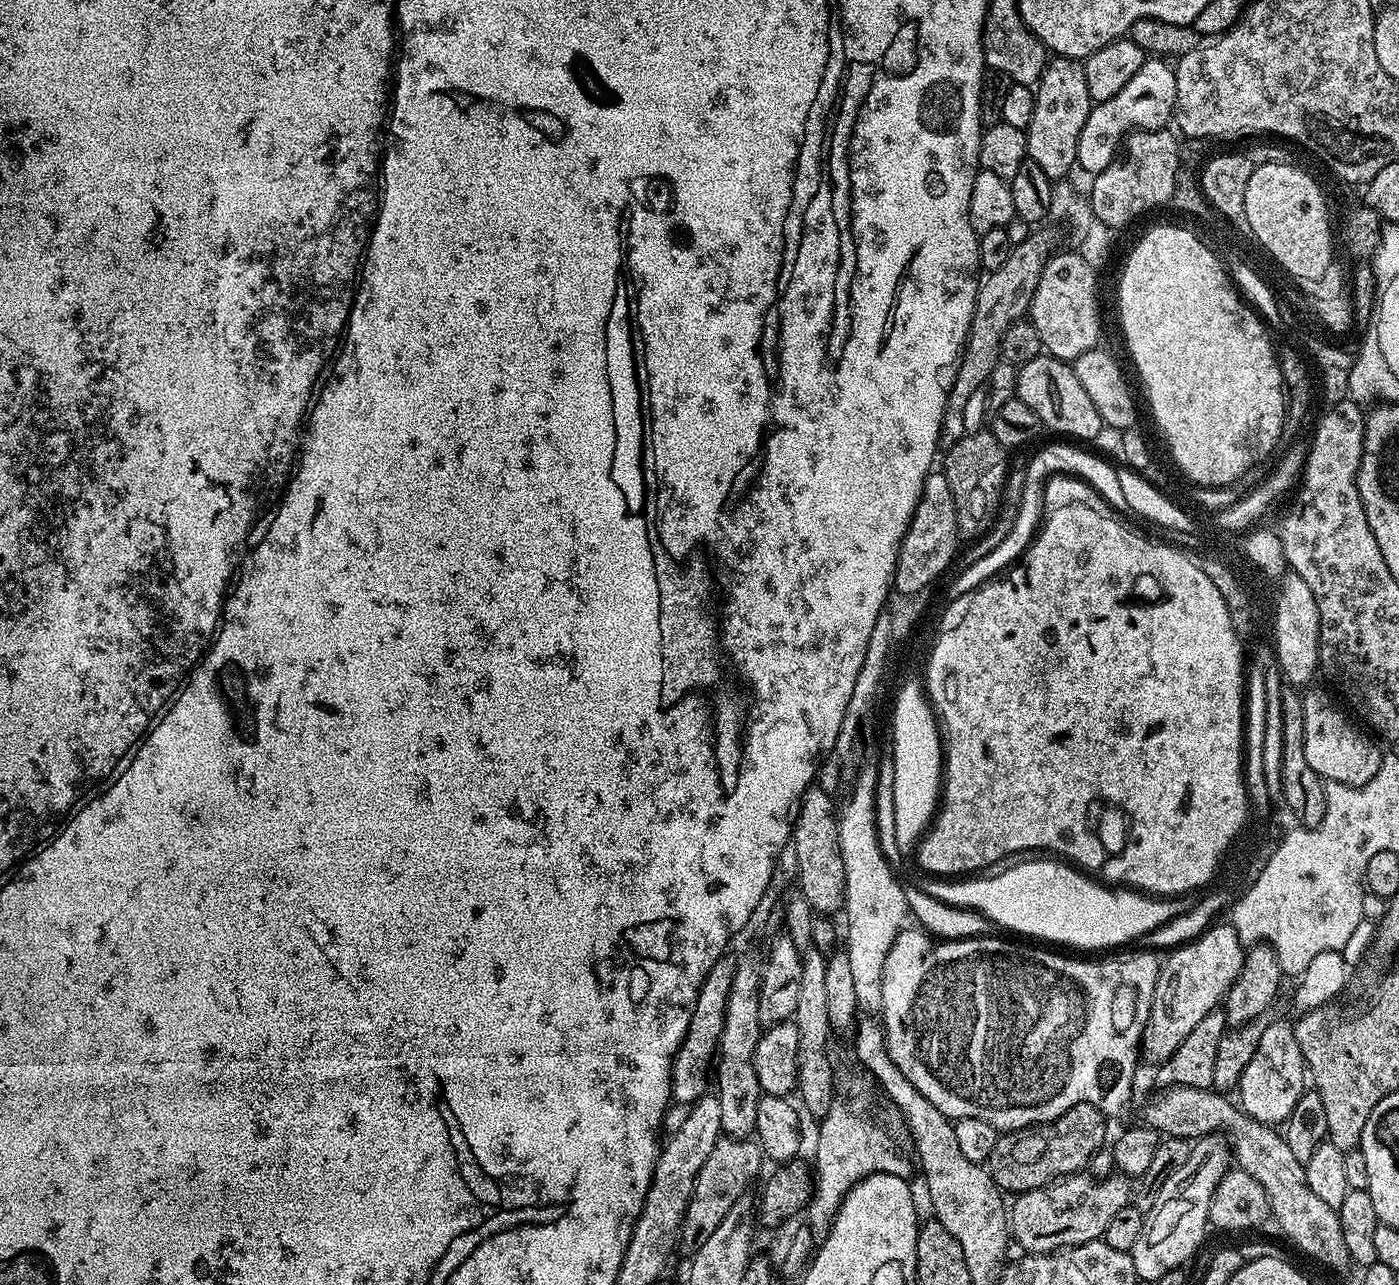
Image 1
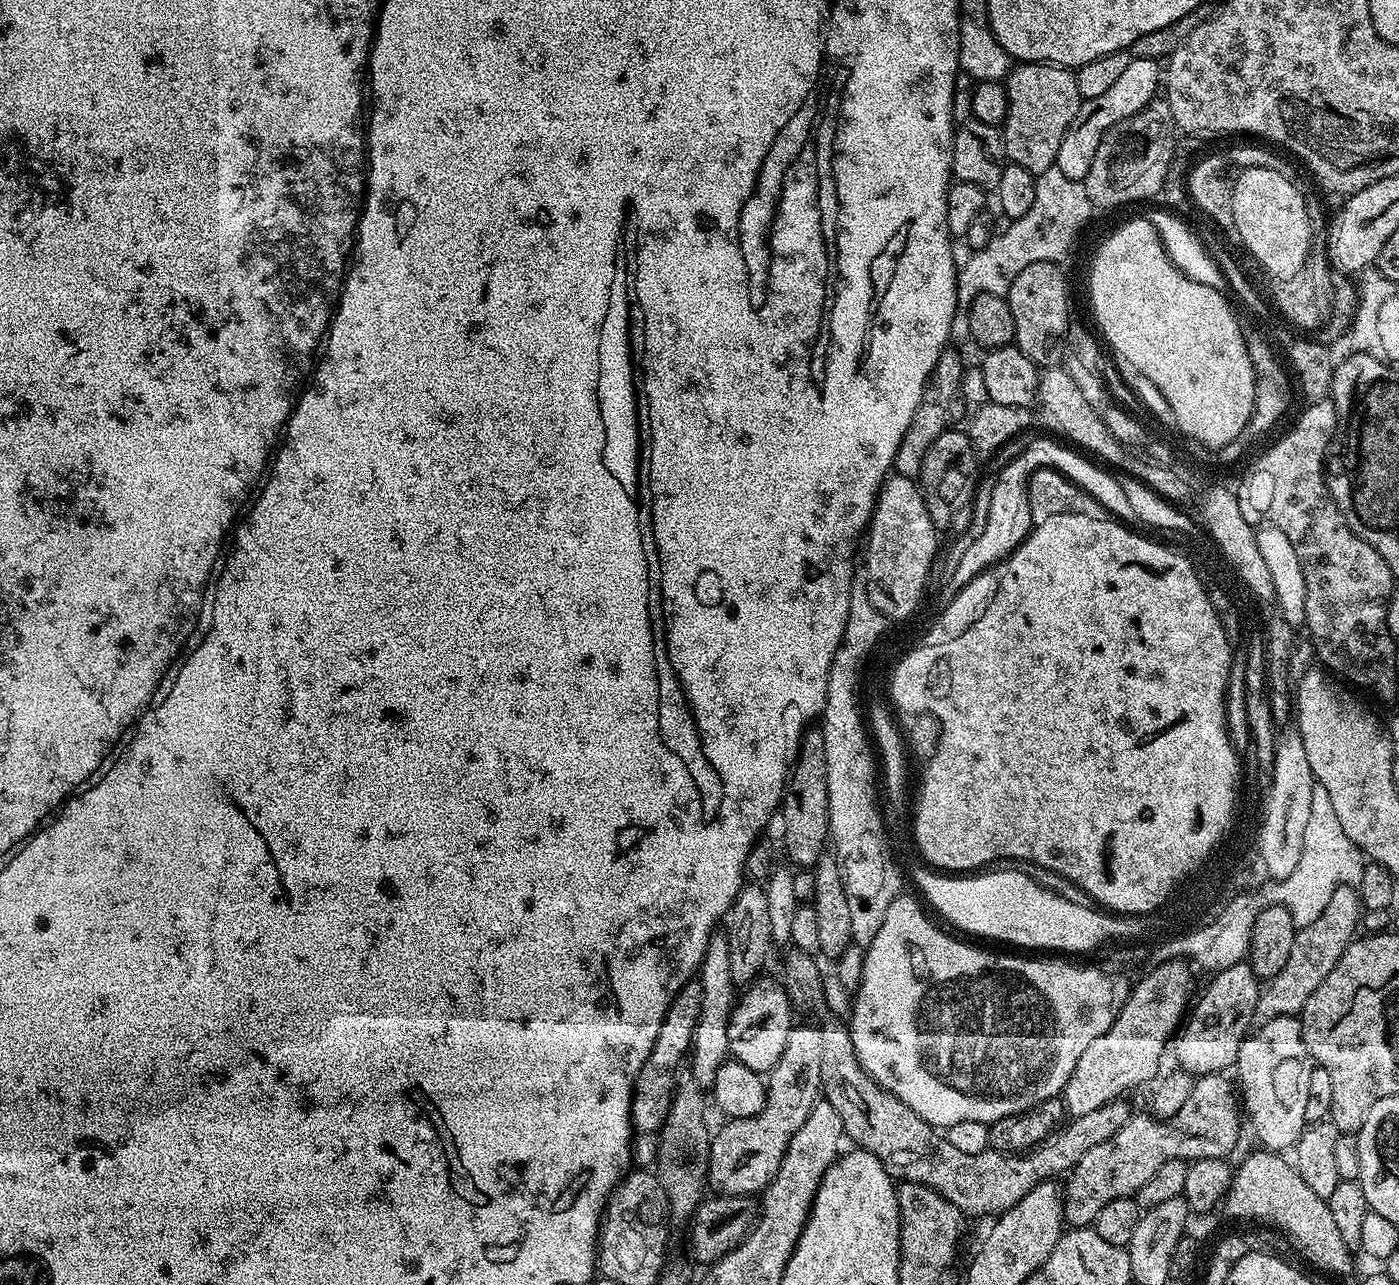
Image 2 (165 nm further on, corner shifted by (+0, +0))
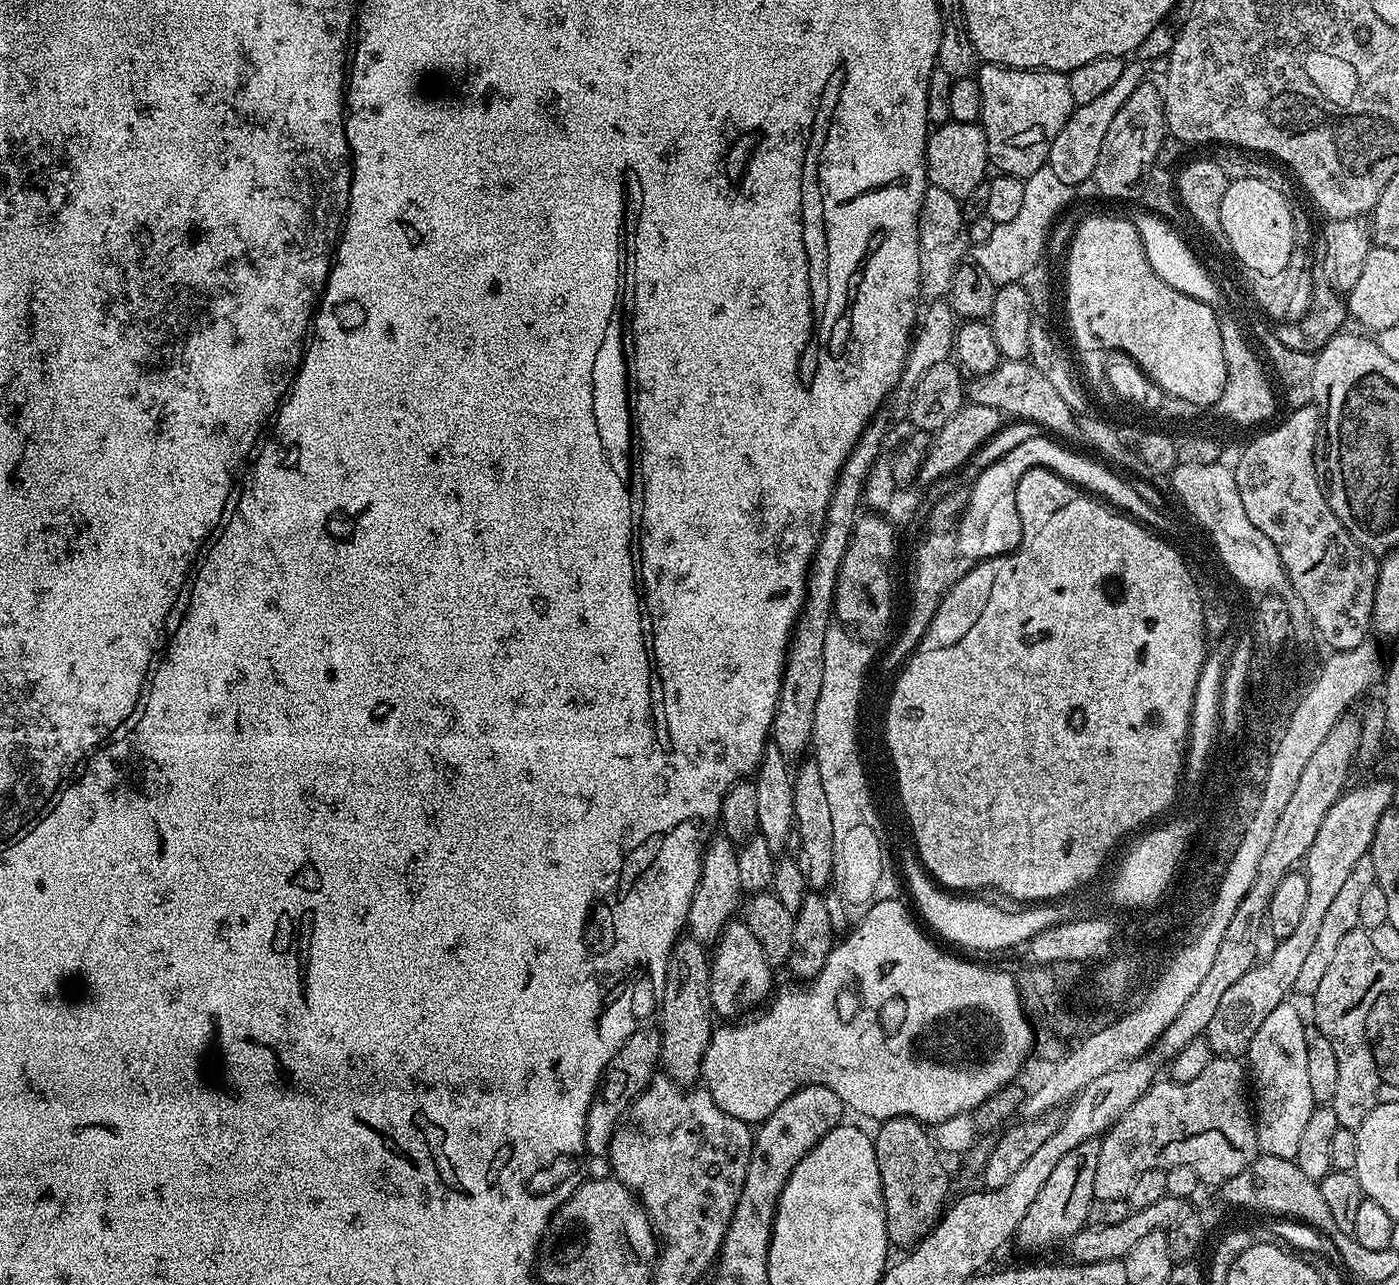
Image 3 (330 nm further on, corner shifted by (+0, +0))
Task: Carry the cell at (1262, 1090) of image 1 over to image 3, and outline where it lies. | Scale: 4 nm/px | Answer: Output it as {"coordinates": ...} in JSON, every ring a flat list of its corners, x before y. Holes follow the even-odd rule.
{"coordinates":[[1291,1002,1279,1004,1270,1010,1266,1022,1258,1026,1258,1034,1254,1034,1246,1053,1250,1084,1254,1089,1256,1146,1266,1156,1295,1160,1298,1138,1314,1107,1306,1078,1305,1027,1306,1021]]}

